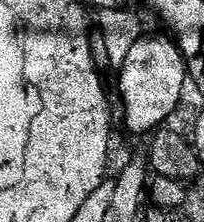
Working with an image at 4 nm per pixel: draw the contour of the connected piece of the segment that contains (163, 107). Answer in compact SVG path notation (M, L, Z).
M143 36L131 48L127 60L119 68L119 90L125 110L125 122L135 134L154 133L177 108L187 86L185 58L170 39Z

